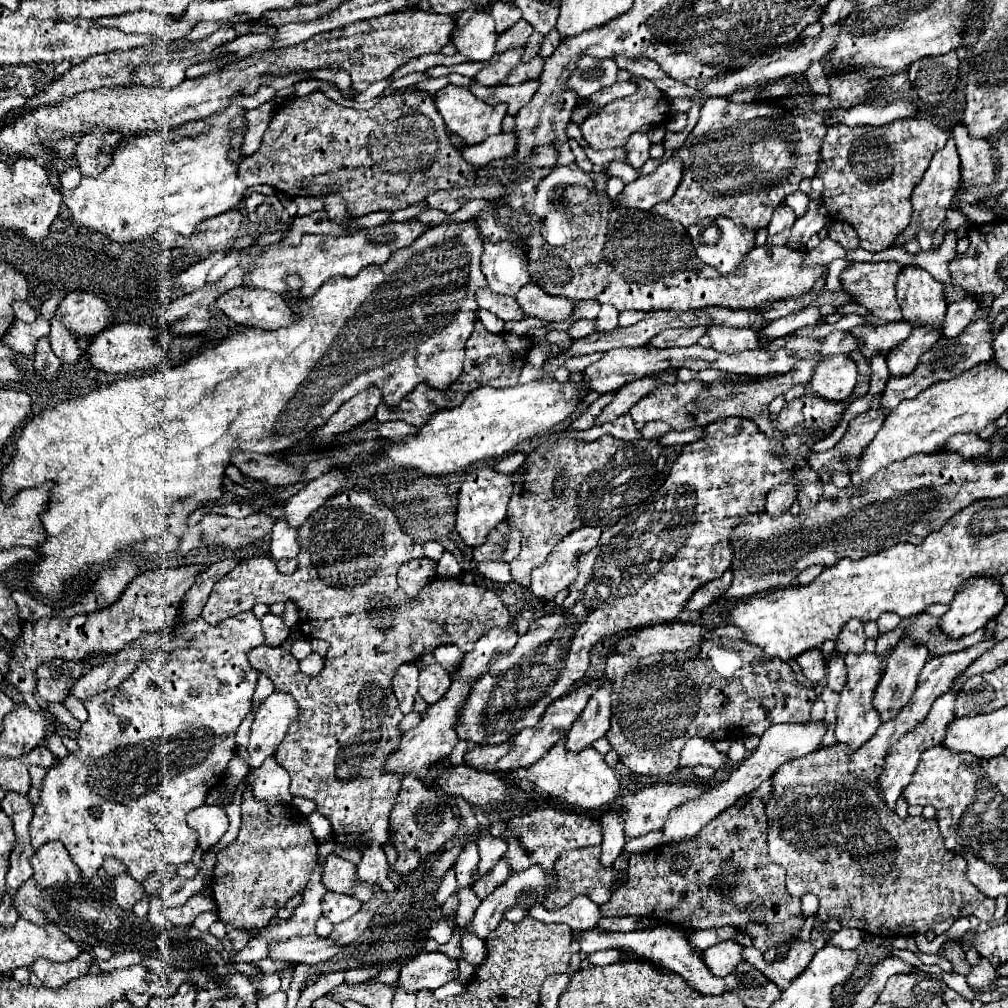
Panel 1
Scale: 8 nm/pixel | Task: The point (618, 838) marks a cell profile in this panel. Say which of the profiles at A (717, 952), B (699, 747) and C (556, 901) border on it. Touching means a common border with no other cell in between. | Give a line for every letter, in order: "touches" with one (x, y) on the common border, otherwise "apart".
A: apart
B: apart
C: touches (600, 857)

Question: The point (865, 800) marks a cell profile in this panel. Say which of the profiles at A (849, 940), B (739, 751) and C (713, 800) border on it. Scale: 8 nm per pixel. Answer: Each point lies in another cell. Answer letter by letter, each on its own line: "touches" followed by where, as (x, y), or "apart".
A: touches (853, 927)
B: apart
C: touches (794, 758)

